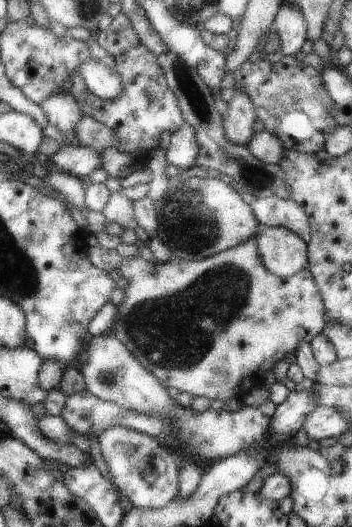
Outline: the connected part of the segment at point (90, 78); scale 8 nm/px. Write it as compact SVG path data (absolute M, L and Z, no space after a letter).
M88 58L80 64L78 74L83 79L83 84L94 96L102 100L118 100L122 96L122 80L116 70L111 70L107 65L95 58Z

